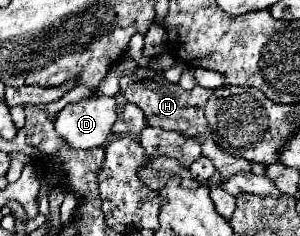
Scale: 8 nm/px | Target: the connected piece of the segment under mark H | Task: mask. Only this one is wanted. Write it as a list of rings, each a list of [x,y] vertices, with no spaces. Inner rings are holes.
[[[138,67],[138,71],[132,77],[124,77],[120,81],[120,91],[124,93],[124,97],[128,97],[130,103],[136,103],[146,113],[148,125],[162,127],[166,131],[182,133],[186,137],[192,137],[196,143],[200,143],[202,145],[202,157],[208,157],[214,163],[214,167],[222,175],[222,179],[228,179],[240,171],[252,171],[250,161],[244,161],[242,157],[232,157],[230,153],[224,153],[212,141],[212,131],[208,129],[208,123],[204,117],[204,103],[210,99],[212,91],[200,89],[199,85],[186,91],[176,83],[168,83],[162,77],[162,73],[156,73],[154,69],[146,69],[146,67]],[[190,107],[198,107],[198,109],[190,109]]]

